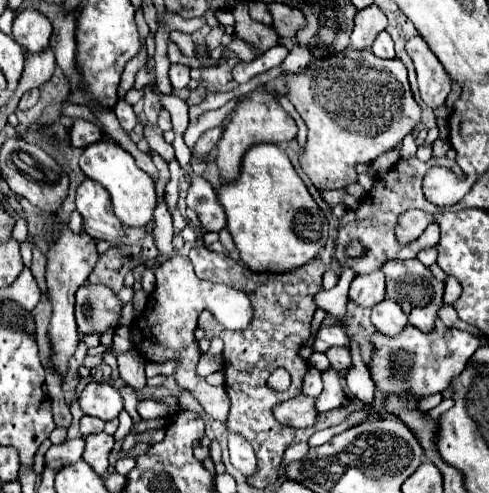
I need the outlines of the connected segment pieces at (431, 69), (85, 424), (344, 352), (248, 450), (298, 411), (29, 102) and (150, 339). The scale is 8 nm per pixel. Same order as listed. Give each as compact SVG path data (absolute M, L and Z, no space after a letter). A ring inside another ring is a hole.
M418 35L410 37L406 41L406 53L410 55L410 59L414 61L414 67L416 67L422 101L430 109L438 109L446 101L446 95L450 93L452 81L450 81L448 73L444 71L438 57L430 51L428 43Z
M84 415L82 419L80 419L80 433L86 437L86 435L92 435L92 433L100 433L104 429L104 423L100 421L100 419L96 419L96 417L88 417L88 415Z
M330 347L330 349L326 351L326 357L330 359L332 367L338 369L338 371L342 371L342 373L348 371L350 361L352 361L352 359L350 359L350 351L348 351L348 347Z
M228 433L228 447L230 447L230 461L232 465L242 471L246 477L256 471L256 459L252 445L248 441L242 441L242 437L236 437L236 433Z
M298 395L294 399L282 401L280 405L276 405L272 409L272 415L280 425L286 425L292 429L312 427L318 417L318 413L314 409L314 399L310 399L306 395Z
M32 89L32 91L28 91L28 93L20 99L18 109L20 109L20 111L28 111L30 107L34 107L36 101L38 101L38 95L40 95L40 89Z
M174 253L170 259L160 263L154 269L154 275L156 275L156 287L150 295L150 301L146 303L146 309L142 311L142 315L132 323L134 347L146 361L152 361L152 363L174 361L176 385L188 391L212 419L226 421L230 411L226 389L210 387L206 379L196 373L196 363L192 363L190 359L194 357L194 351L196 351L194 347L198 347L198 341L194 341L194 323L198 323L198 315L204 309L210 309L224 327L246 327L252 319L250 301L244 293L232 287L198 279L194 275L190 259L182 253Z

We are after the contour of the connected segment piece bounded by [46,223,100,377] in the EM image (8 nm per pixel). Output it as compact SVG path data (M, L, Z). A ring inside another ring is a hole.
M68 223L60 225L60 235L56 241L52 241L50 251L48 251L48 265L46 265L46 281L48 281L48 295L52 301L52 321L50 321L50 341L52 341L52 363L58 369L58 373L64 377L68 359L76 351L76 345L80 341L76 321L74 321L74 293L88 275L92 273L96 261L98 261L98 249L96 249L96 239L92 239L84 229L80 233L74 233Z

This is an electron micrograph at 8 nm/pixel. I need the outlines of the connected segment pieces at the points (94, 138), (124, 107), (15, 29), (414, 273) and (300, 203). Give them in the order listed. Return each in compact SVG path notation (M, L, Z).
M82 119L72 123L72 129L70 129L70 145L72 147L82 149L82 147L88 147L92 143L98 143L100 139L102 139L100 129L94 123L88 123Z
M124 99L116 103L114 113L116 113L116 117L118 117L118 121L120 121L120 125L122 125L122 129L124 129L126 133L130 133L130 131L134 129L134 125L138 123L138 119L136 119L136 115L134 115L134 111L132 111L132 105L128 105Z
M24 9L24 11L18 11L10 35L26 51L36 53L36 51L42 51L48 47L48 41L52 35L52 25L40 11Z
M408 259L408 261L386 261L382 265L382 271L386 275L386 299L392 299L394 303L400 305L400 309L406 313L408 321L426 331L434 325L434 319L438 317L438 309L444 305L442 295L444 295L444 283L440 283L426 265L422 265L418 259Z
M256 145L248 149L244 155L242 163L242 173L236 181L222 185L220 195L218 195L222 207L226 209L228 225L226 229L230 231L238 251L240 251L240 261L248 267L254 269L256 273L288 273L296 267L306 265L308 261L316 259L320 249L326 245L328 239L328 219L308 193L306 185L294 171L288 155L284 149L276 145Z

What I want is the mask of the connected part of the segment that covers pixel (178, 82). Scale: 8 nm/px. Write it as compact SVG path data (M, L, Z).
M170 65L168 77L170 77L170 83L172 83L174 89L184 89L190 83L190 67L186 67L186 65Z

